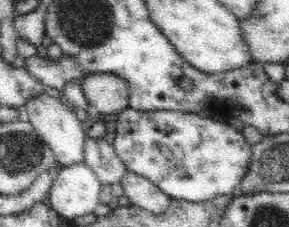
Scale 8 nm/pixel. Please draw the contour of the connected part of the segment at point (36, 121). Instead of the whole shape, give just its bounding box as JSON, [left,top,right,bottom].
[22,92,85,168]

